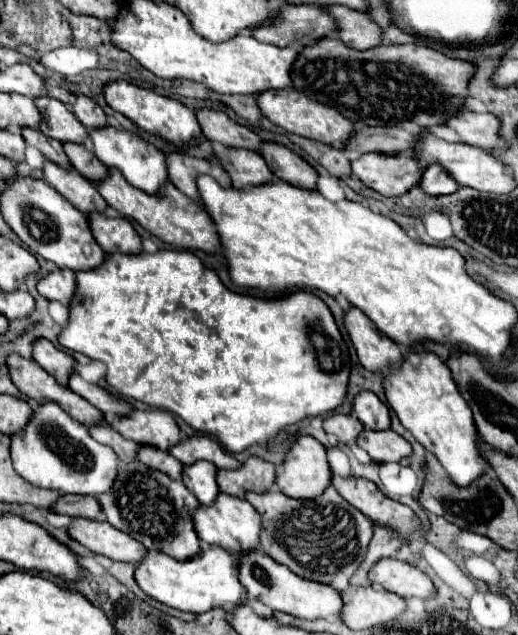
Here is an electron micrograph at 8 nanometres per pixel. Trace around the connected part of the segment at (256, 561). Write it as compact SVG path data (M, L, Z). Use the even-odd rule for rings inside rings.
M252 551L252 555L238 555L238 559L240 559L240 583L244 583L248 599L258 599L270 609L284 611L302 619L334 619L340 615L342 599L334 587L300 579L288 567L268 557L264 551Z

